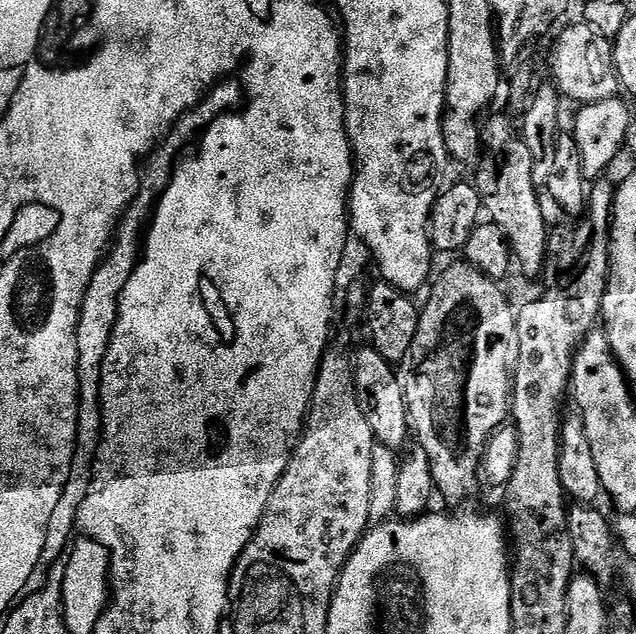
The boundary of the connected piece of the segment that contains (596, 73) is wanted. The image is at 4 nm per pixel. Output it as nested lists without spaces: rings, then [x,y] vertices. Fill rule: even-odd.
[[[578,22],[568,27],[556,42],[552,52],[553,83],[565,99],[579,105],[611,100],[620,90],[612,59],[613,43],[585,22]],[[582,60],[588,60],[586,68],[582,68]]]

